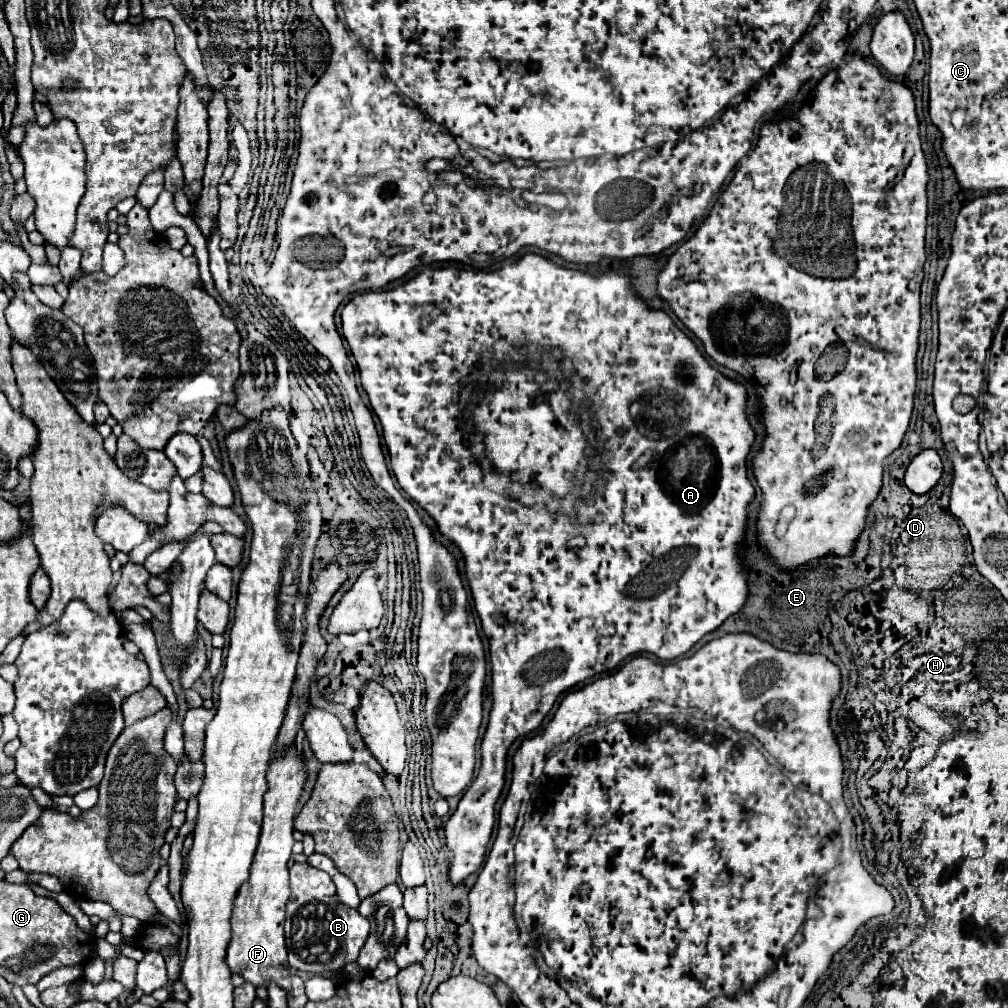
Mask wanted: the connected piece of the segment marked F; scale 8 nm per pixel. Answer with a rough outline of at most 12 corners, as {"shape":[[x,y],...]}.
{"shape":[[295,746],[267,770],[251,876],[225,964],[289,994],[283,938],[293,820],[305,784]]}

